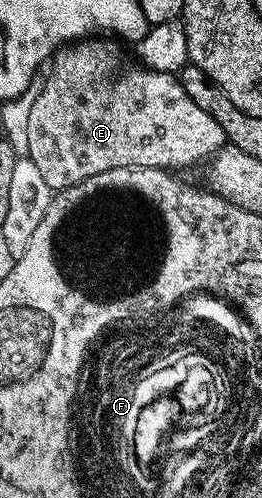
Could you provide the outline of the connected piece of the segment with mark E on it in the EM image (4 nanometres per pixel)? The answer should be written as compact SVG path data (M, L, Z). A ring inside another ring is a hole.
M81 39L56 50L50 61L52 74L28 109L28 122L24 125L24 137L28 140L26 156L53 191L68 189L102 171L122 167L180 171L176 169L207 162L226 144L222 127L186 95L177 74L143 67L124 69L124 57L115 43L112 39Z

